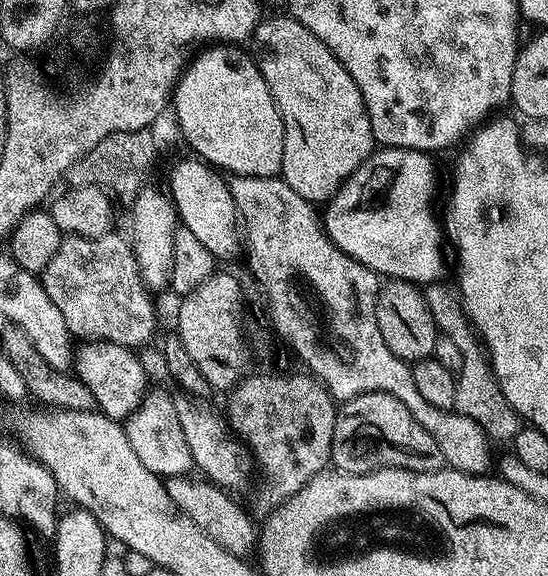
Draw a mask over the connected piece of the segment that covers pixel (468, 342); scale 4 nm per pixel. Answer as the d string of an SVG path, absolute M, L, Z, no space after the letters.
M440 281L426 285L423 293L430 314L433 315L436 331L442 337L452 340L454 345L458 347L461 358L463 358L463 368L456 375L457 397L454 403L454 411L463 417L473 419L473 422L477 422L492 441L505 440L505 442L511 442L523 427L523 421L506 402L491 369L484 347L464 314L458 295L452 289L450 291Z

